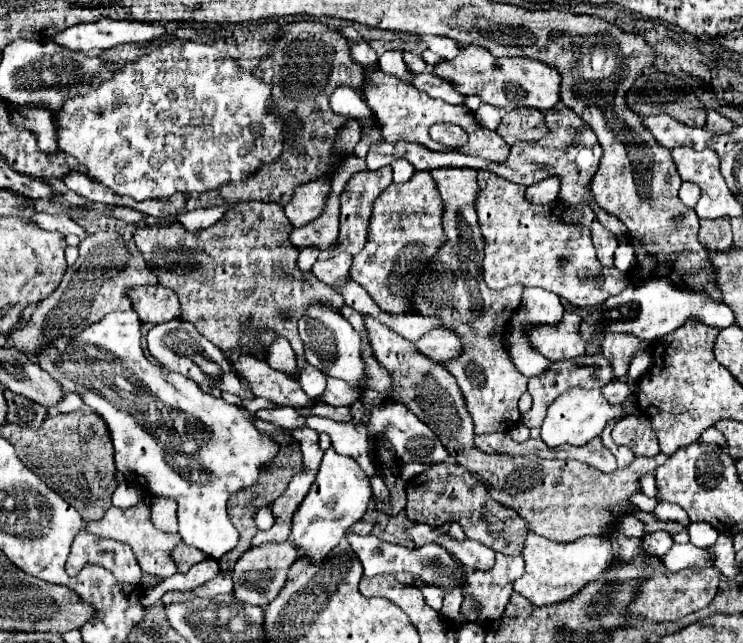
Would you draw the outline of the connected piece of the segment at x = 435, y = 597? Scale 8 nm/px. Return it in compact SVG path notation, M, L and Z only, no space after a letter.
M414 580L414 584L422 590L426 604L432 606L434 610L440 610L440 606L442 606L442 592L434 584L424 584L424 582L420 584L420 580Z

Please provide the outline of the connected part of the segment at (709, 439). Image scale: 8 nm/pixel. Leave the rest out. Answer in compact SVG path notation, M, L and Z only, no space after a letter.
M708 428L708 430L704 430L702 432L702 436L700 436L700 440L702 442L706 442L706 444L718 444L718 446L724 446L724 436L722 436L722 432L718 432L716 428Z

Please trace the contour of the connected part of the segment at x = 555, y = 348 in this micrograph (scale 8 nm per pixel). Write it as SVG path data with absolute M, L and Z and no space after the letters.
M564 312L560 324L536 324L536 328L526 328L526 336L532 348L538 348L538 352L552 362L580 358L586 356L590 350L600 352L602 336L586 342L580 332L580 324L582 314Z

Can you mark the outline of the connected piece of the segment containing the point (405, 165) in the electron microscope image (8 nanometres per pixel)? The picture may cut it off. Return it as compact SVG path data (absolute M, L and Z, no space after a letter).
M404 158L394 160L394 162L392 162L392 168L394 168L394 182L406 182L406 180L410 180L412 174L416 172L414 166L412 166L408 160L404 160Z

